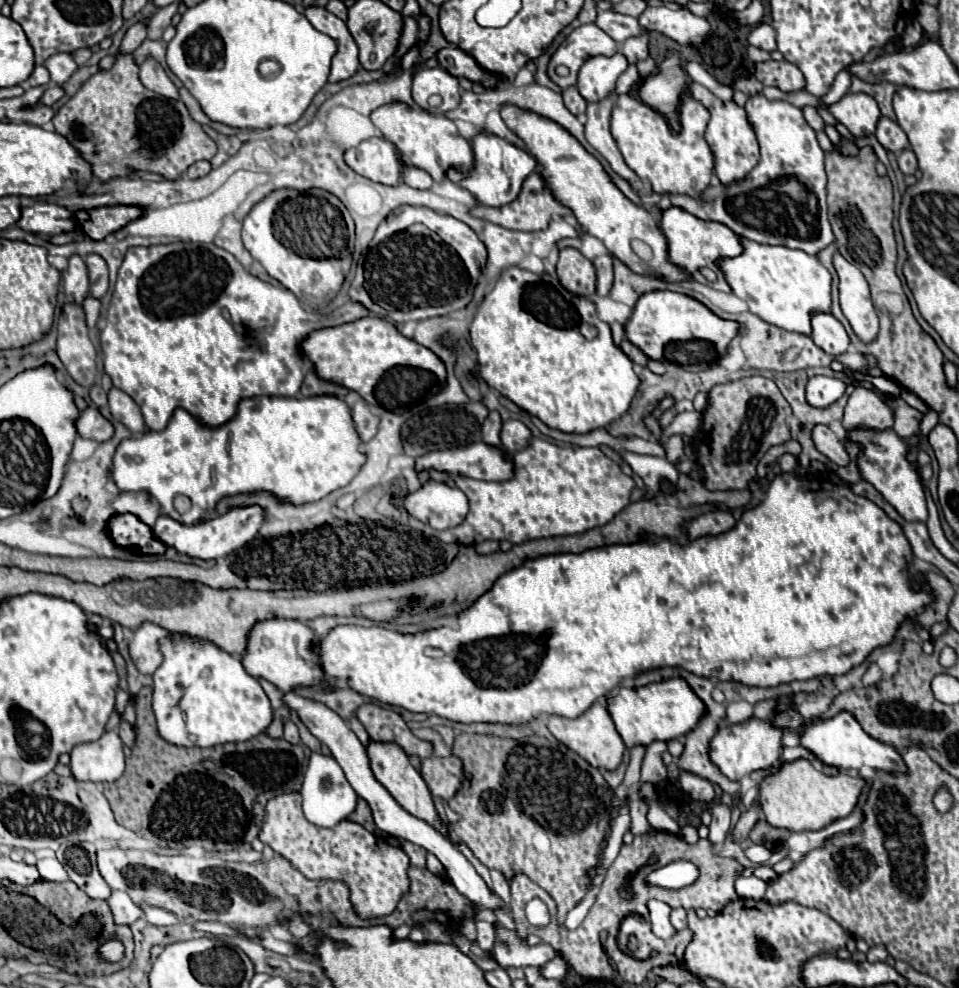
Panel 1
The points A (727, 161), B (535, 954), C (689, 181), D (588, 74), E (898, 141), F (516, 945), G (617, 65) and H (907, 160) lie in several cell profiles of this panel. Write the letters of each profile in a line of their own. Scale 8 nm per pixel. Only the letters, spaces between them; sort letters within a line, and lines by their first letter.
A
B F
C
D G
E
H

